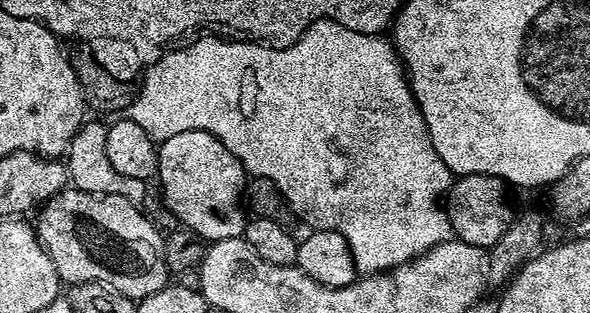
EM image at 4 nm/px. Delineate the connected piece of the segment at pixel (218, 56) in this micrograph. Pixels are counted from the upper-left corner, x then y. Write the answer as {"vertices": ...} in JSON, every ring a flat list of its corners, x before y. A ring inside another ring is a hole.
{"vertices":[[319,18,311,22,304,30,304,35,292,46,277,50,274,46,266,46,258,42,234,42,219,36,201,36,187,46,180,46,169,54,163,54,159,62,151,63,135,91,126,116,134,120,146,131,153,142,159,144,170,140,170,136,178,136,178,132,201,130,210,132,233,156,244,165,245,171,252,178,265,178,275,184,288,202,288,209,297,219,318,230,333,230,346,238,350,244,350,252,354,256,354,264,361,275,383,274,395,270,403,262,410,262,420,254,425,254,443,242,453,241,452,225,448,219,447,209,442,205,446,195,452,189,454,175,446,164,442,164,442,156,434,152,434,144,430,144,430,136,426,128,426,120,422,120,422,112,408,87,408,76,400,57,396,55,396,47,387,37,380,34,363,34,354,32,354,28,346,28,329,18]]}

